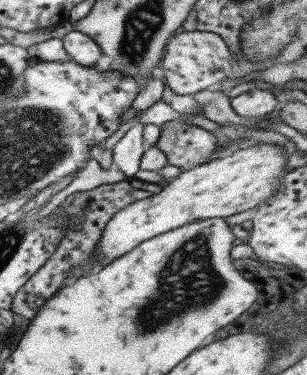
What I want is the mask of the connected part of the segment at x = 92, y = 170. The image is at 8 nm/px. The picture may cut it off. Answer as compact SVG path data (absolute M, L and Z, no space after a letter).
M90 158L86 163L85 168L77 173L71 183L57 194L53 194L50 202L34 215L35 221L39 221L50 215L75 192L89 191L102 184L113 184L127 179L127 176L118 169L104 170L101 168L97 159Z

